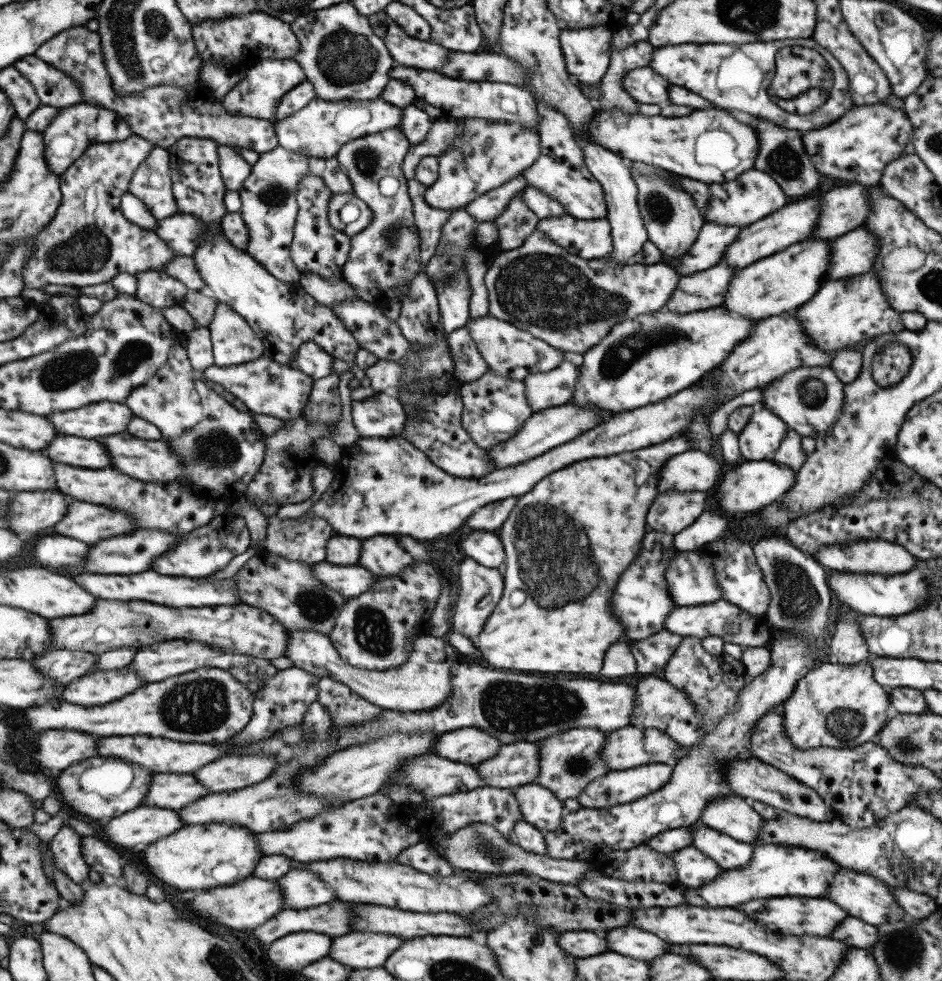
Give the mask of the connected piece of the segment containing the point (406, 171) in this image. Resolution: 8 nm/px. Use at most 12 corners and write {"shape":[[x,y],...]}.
{"shape":[[454,119],[433,121],[425,140],[409,146],[403,176],[414,178],[427,156],[439,157],[458,141]]}

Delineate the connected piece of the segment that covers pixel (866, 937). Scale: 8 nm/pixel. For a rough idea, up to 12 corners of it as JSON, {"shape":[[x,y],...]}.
{"shape":[[847,915],[831,932],[855,948],[871,948],[876,927]]}

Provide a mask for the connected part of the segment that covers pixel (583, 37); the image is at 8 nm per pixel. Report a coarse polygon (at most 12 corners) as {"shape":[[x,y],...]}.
{"shape":[[560,30],[566,71],[581,85],[600,82],[613,30]]}

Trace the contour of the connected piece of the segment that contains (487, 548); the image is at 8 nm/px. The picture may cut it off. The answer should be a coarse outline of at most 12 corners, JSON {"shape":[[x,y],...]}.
{"shape":[[471,531],[461,544],[464,556],[482,567],[504,562],[493,531]]}

